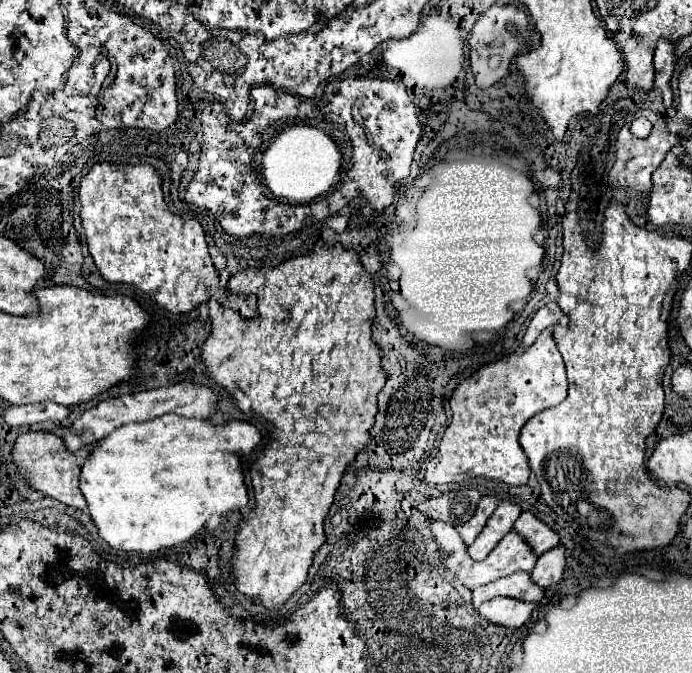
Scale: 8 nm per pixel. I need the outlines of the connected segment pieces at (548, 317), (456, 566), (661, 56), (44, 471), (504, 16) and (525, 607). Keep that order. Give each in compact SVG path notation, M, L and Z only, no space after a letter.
M549 303L545 307L541 307L533 319L529 321L529 327L527 327L527 333L523 337L523 349L531 347L535 343L535 339L539 337L541 331L545 329L553 329L553 325L567 325L569 323L569 317L561 311L561 307L557 303Z
M431 521L431 531L433 531L433 537L435 537L435 543L439 545L439 559L441 559L441 565L445 569L449 569L451 573L455 573L459 577L459 581L467 587L467 589L475 589L475 587L481 587L481 585L487 585L495 579L501 579L501 577L507 577L515 571L527 571L531 573L531 569L535 567L535 561L537 557L533 557L529 545L515 533L511 531L505 539L501 539L497 543L497 547L489 553L487 559L483 561L473 561L469 555L467 555L467 547L463 545L461 537L457 535L455 527L453 525L445 525L445 523L439 523L439 521Z
M657 41L657 49L655 49L655 57L653 57L655 87L661 89L665 109L669 109L671 101L673 101L673 93L671 93L671 87L669 87L669 81L671 81L671 75L673 75L673 67L675 67L673 51L675 51L675 43Z
M23 433L17 437L13 445L13 463L19 469L19 475L27 481L33 491L39 491L51 499L57 499L65 505L85 509L85 497L79 491L79 471L81 471L81 455L65 449L61 437L53 433Z
M493 5L487 13L483 13L479 17L479 21L475 23L473 35L469 39L469 47L471 47L469 61L471 61L471 71L475 75L477 87L485 89L485 87L491 87L493 83L497 83L499 79L503 79L509 73L509 67L519 51L533 49L539 45L537 37L539 35L535 29L531 29L525 11L519 7Z
M495 597L491 601L485 601L477 611L479 611L479 615L483 615L493 625L517 629L525 621L529 621L533 607L535 607L533 603L525 603L519 599Z

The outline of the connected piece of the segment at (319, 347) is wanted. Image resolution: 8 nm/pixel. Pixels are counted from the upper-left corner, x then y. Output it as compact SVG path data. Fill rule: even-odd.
M341 245L335 247L317 247L311 255L289 259L279 267L263 267L263 269L249 269L233 275L229 279L229 291L233 295L245 297L245 295L257 295L259 299L259 315L253 319L243 319L231 309L221 307L215 299L209 301L209 323L211 323L211 335L207 337L203 349L201 349L201 359L205 365L205 373L211 381L215 381L219 387L223 387L235 403L249 401L249 409L253 413L259 413L267 421L275 425L273 439L257 455L257 459L251 463L249 473L251 473L251 483L253 483L253 493L255 493L255 507L253 511L241 519L237 525L237 535L235 535L235 555L231 559L231 577L233 585L247 597L257 599L265 609L277 611L281 605L287 603L287 599L307 581L309 567L313 565L313 555L315 551L325 543L325 533L323 533L323 521L329 513L329 507L333 505L335 491L339 487L339 481L345 473L345 467L357 457L357 453L371 443L369 429L375 425L375 415L377 415L377 393L385 385L385 371L381 369L381 349L373 343L371 339L371 323L375 319L375 307L373 307L373 281L371 275L361 267L359 255L351 249L343 249Z

